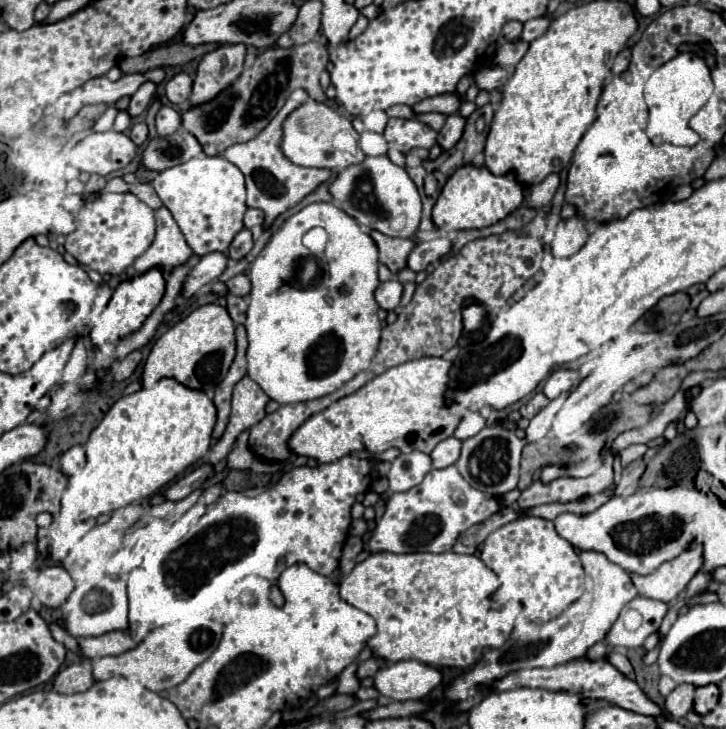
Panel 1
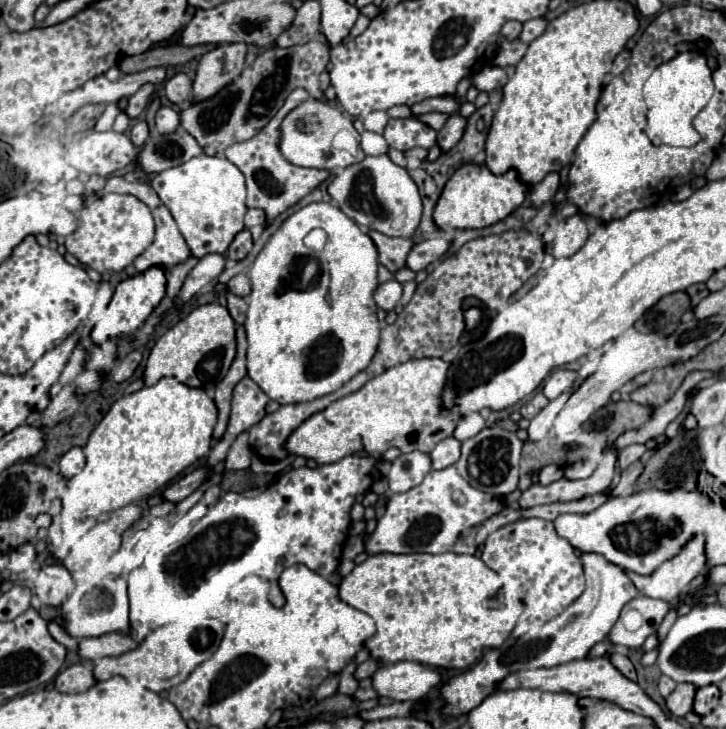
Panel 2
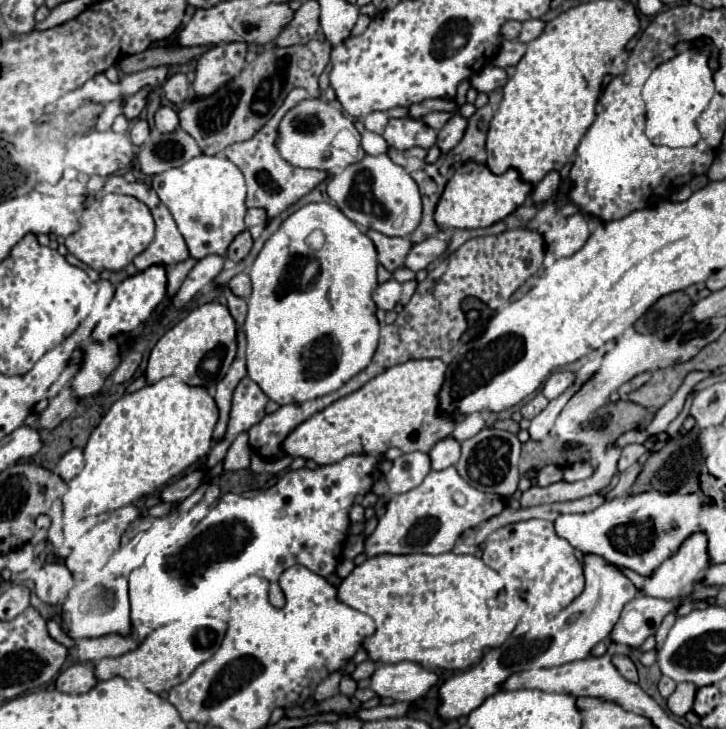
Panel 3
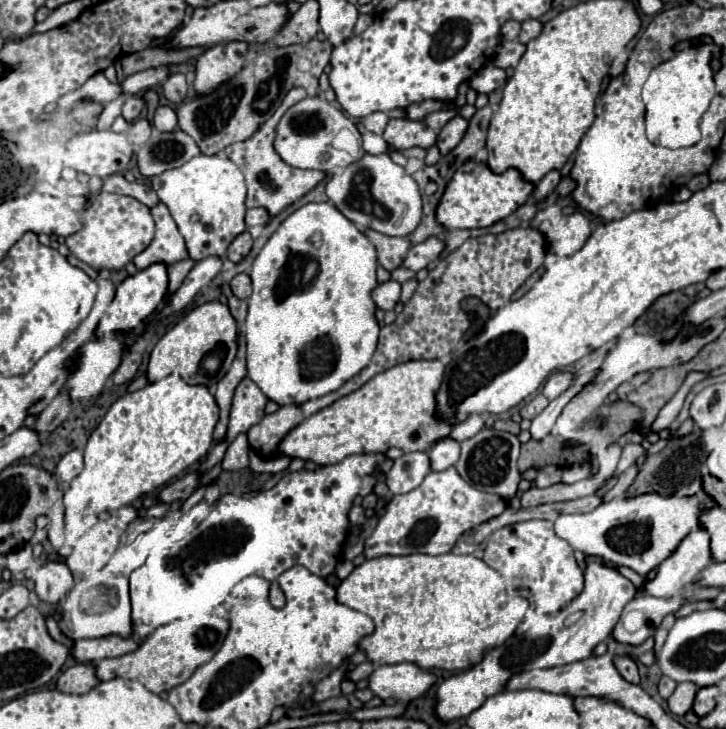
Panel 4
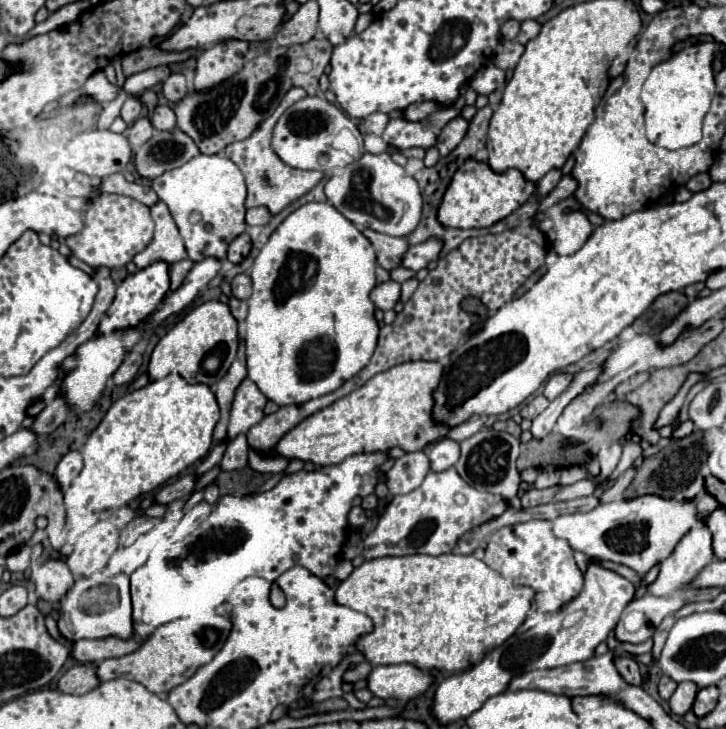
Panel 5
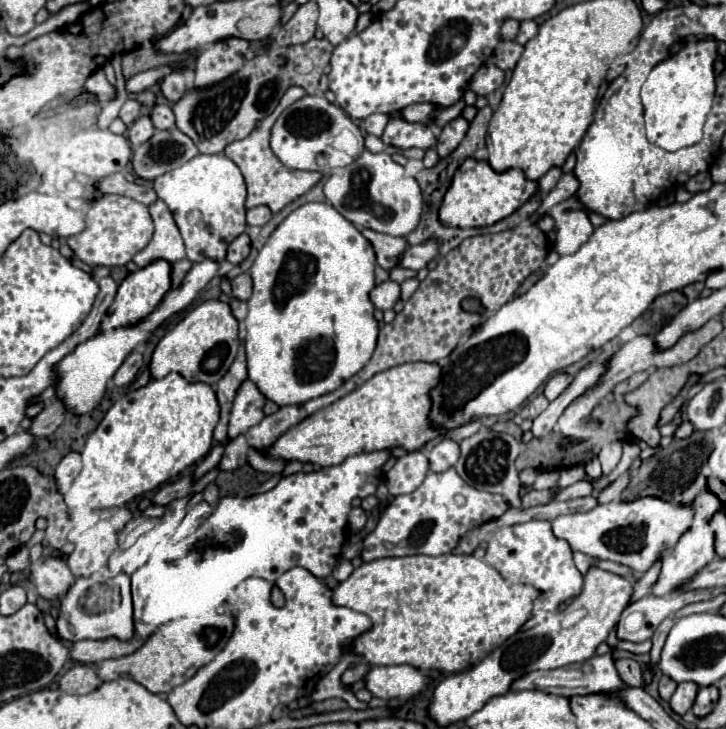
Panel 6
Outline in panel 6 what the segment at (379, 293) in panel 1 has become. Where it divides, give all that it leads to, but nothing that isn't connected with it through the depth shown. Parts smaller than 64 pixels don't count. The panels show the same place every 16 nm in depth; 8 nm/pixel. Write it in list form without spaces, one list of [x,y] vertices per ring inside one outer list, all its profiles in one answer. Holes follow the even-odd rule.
[[[386,280],[378,286],[374,286],[374,290],[370,292],[372,304],[380,310],[390,310],[398,298],[400,298],[400,284],[396,284],[392,280]]]

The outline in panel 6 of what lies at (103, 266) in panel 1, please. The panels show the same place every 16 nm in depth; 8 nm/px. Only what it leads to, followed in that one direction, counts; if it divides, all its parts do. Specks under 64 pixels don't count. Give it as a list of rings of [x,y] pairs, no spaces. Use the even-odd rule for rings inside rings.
[[[104,194],[102,198],[98,198],[92,210],[88,212],[86,222],[86,230],[76,236],[70,236],[68,246],[74,250],[76,258],[86,262],[88,266],[124,266],[134,258],[136,252],[140,252],[150,242],[154,232],[148,206],[118,194]]]

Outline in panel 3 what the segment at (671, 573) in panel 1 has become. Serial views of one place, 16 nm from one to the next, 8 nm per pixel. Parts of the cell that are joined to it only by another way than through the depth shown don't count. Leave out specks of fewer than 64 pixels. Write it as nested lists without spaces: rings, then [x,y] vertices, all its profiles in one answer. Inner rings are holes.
[[[692,532],[692,534],[688,536],[688,542],[682,542],[682,546],[678,548],[678,552],[676,552],[672,558],[664,560],[664,562],[660,564],[660,568],[654,572],[652,578],[640,576],[640,574],[636,574],[636,572],[632,572],[632,570],[626,568],[621,568],[621,571],[634,582],[634,586],[636,586],[642,594],[648,594],[648,596],[654,596],[654,598],[666,598],[666,600],[668,600],[668,596],[676,596],[676,594],[680,594],[682,590],[686,590],[688,586],[692,586],[694,580],[700,578],[700,572],[702,572],[708,564],[710,564],[708,536],[706,536],[704,532]]]

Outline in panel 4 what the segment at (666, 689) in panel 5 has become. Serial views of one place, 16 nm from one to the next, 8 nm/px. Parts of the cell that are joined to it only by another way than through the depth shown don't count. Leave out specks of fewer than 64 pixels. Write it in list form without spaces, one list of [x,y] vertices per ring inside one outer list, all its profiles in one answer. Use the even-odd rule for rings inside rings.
[[[662,676],[660,684],[658,684],[658,690],[660,690],[660,696],[664,700],[668,700],[668,696],[672,696],[672,692],[676,690],[676,682],[672,678],[668,678],[668,676]]]

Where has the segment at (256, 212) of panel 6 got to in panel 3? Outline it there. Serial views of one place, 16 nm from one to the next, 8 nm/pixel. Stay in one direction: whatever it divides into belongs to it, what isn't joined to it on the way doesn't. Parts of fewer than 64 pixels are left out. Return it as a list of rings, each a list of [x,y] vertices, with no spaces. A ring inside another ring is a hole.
[[[250,208],[246,212],[246,226],[258,226],[258,224],[268,224],[268,214],[264,208]]]

